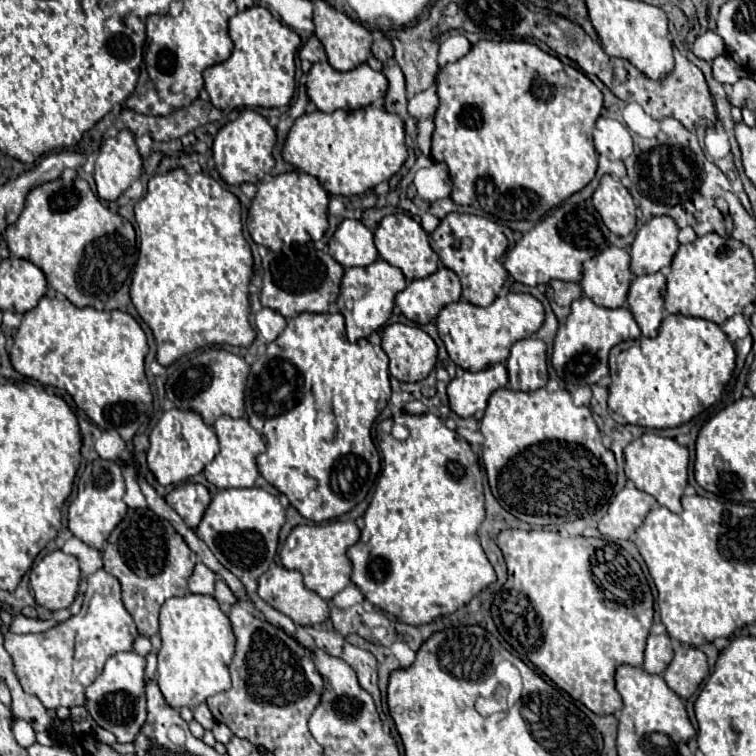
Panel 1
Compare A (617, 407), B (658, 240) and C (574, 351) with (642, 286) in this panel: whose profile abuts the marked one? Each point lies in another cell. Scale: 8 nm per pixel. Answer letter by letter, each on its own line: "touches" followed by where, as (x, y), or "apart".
A: touches (658, 330)
B: touches (646, 274)
C: touches (634, 319)

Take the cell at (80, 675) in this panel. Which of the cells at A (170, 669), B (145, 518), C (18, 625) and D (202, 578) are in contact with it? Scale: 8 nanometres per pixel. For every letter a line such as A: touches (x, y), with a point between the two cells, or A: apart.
A: apart
B: touches (122, 600)
C: touches (34, 632)
D: apart

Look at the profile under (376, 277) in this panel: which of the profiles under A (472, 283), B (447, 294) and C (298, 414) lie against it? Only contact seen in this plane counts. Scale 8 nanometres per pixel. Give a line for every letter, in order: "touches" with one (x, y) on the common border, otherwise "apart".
A: apart
B: touches (396, 294)
C: touches (345, 330)

